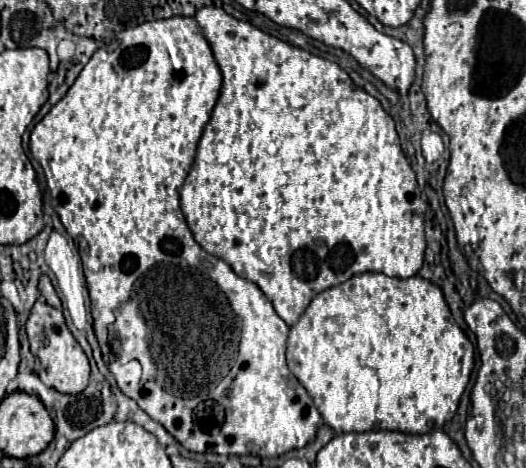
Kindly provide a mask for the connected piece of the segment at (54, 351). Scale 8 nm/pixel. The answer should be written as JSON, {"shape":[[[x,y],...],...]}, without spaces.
{"shape":[[[40,297],[30,311],[26,331],[28,331],[28,339],[30,339],[31,353],[40,359],[40,366],[46,371],[46,374],[38,374],[41,381],[60,393],[68,393],[68,395],[82,393],[88,385],[90,365],[88,365],[88,357],[84,355],[82,347],[78,345],[78,341],[72,337],[70,329],[66,327],[62,311],[58,311],[56,307],[50,307]]]}

